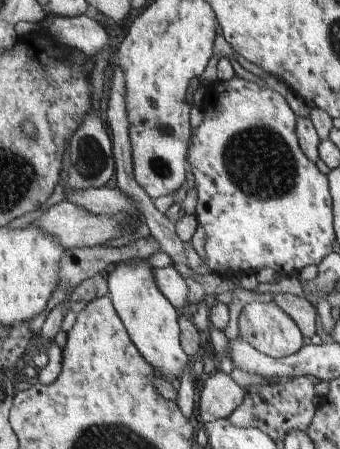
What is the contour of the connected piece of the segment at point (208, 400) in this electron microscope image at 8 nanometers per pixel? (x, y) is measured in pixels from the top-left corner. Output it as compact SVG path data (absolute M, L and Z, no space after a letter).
M219 371L212 375L202 386L198 402L198 413L203 423L219 419L229 419L243 404L246 388L241 388L231 376Z

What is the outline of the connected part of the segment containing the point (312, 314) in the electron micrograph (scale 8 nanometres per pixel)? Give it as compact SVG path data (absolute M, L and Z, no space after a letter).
M282 292L273 297L277 303L300 326L304 336L311 337L315 334L315 320L317 309L305 299L295 294Z

